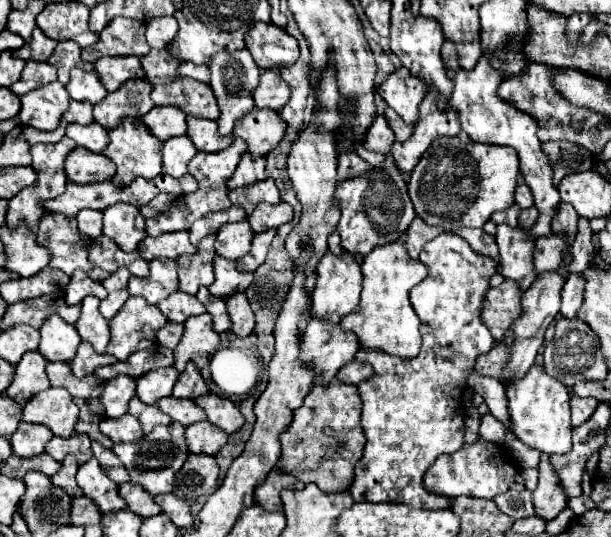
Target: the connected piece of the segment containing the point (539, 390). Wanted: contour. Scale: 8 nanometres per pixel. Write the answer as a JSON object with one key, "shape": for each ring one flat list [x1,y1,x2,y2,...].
{"shape":[[533,364,531,372,523,376,523,380,513,380,511,388,507,388,509,398,509,414,513,422,515,436,541,452,547,454,567,454,571,450,571,420,569,420,569,392,567,386,557,384,559,380,551,380,543,366]]}

